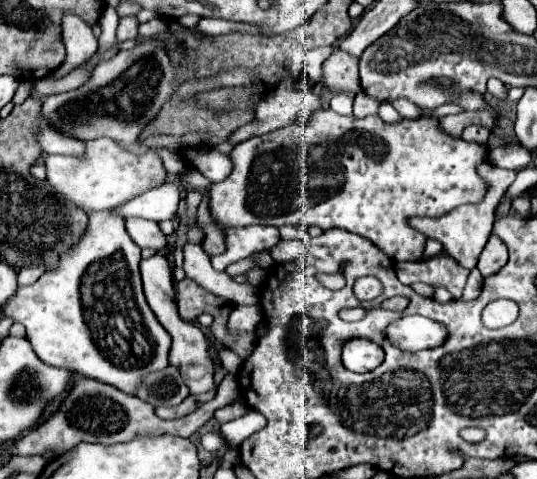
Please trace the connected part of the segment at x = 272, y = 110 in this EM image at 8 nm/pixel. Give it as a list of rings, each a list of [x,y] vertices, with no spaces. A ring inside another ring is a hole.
[[[302,87],[278,91],[276,95],[270,95],[264,101],[260,101],[260,105],[256,107],[256,117],[250,123],[242,125],[238,131],[234,131],[228,137],[228,143],[238,145],[250,137],[266,135],[274,129],[286,127],[296,119],[300,111],[306,109],[310,109],[310,113],[320,109],[320,99],[310,89]]]

